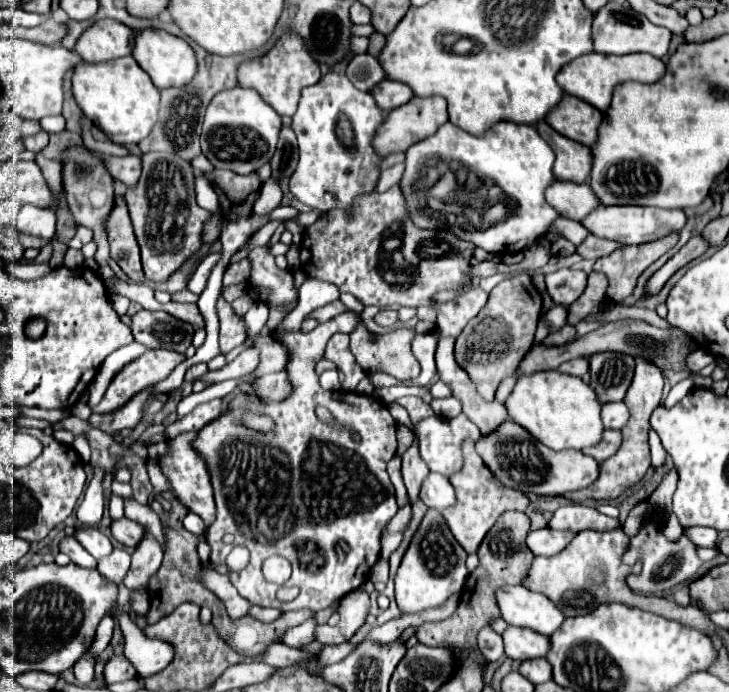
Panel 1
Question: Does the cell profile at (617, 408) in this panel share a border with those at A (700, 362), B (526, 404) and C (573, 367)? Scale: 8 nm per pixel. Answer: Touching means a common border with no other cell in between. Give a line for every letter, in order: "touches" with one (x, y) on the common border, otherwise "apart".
A: apart
B: touches (601, 417)
C: apart

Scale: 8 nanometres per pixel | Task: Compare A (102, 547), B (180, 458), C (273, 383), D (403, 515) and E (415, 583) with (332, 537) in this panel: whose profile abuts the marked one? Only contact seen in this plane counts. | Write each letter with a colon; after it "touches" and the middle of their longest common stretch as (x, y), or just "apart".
A: apart
B: touches (210, 477)
C: touches (287, 396)
D: touches (389, 521)
E: apart

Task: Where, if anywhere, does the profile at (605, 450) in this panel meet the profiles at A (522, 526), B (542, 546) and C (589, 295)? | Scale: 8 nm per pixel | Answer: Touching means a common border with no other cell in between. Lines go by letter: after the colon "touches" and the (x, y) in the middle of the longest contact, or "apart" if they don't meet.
A: apart
B: apart
C: apart

